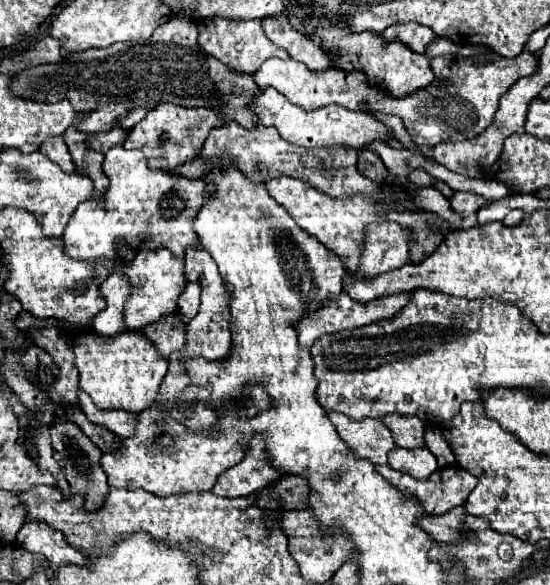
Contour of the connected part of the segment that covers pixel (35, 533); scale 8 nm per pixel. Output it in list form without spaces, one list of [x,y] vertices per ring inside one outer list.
[[[26,520],[16,536],[16,544],[28,552],[44,554],[52,568],[60,564],[84,564],[84,556],[68,544],[66,536],[40,520]]]

